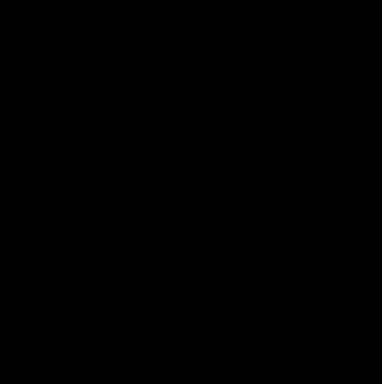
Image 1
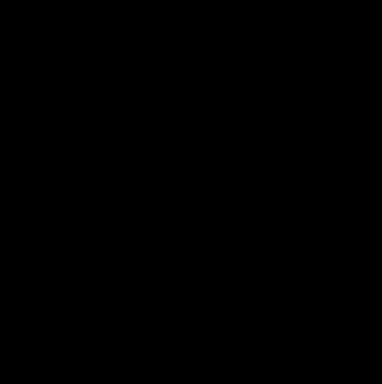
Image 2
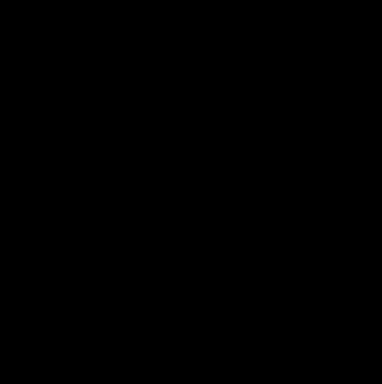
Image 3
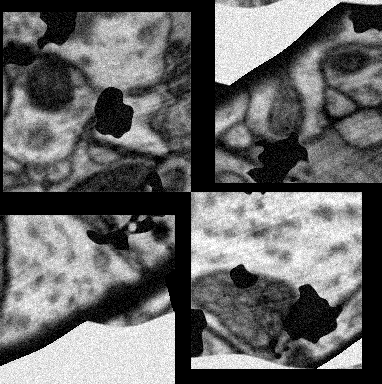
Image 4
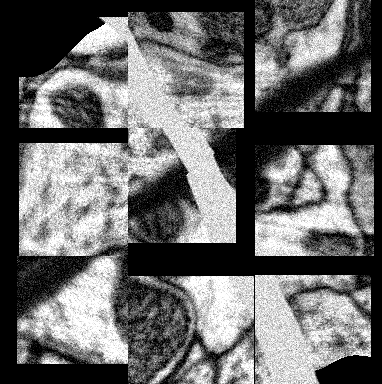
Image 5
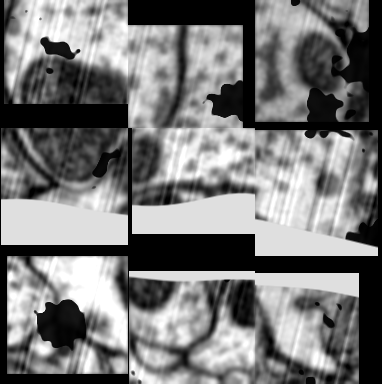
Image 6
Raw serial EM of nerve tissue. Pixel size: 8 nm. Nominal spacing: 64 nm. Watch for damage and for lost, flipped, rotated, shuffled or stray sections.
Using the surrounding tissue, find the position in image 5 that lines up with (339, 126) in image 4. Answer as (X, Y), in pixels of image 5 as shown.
(335, 191)

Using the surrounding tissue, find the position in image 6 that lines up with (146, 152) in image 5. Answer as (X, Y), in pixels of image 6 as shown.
(260, 152)

